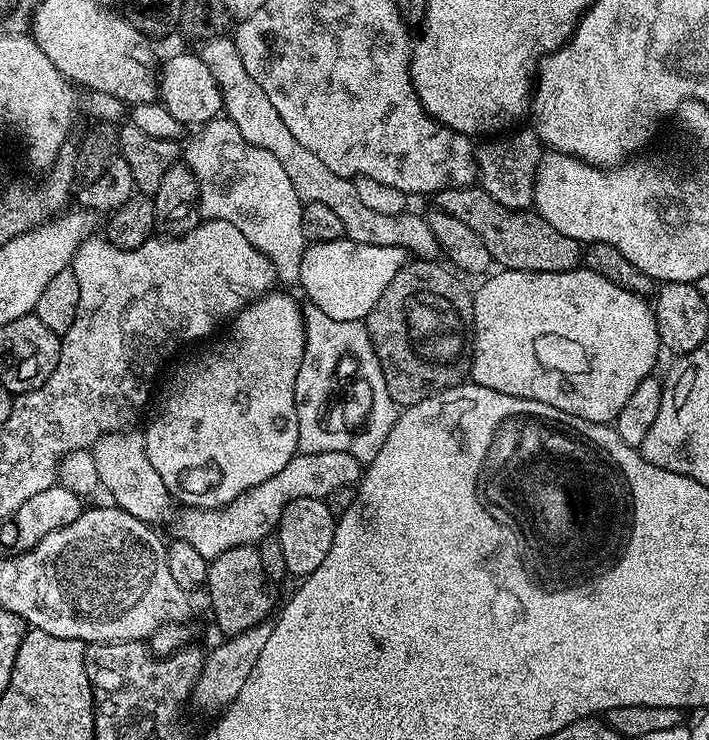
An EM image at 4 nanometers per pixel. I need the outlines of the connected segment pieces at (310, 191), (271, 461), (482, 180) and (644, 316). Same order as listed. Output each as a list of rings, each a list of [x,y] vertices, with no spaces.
[[[227,35],[215,36],[212,40],[203,41],[199,48],[198,55],[202,62],[206,62],[206,66],[210,66],[210,72],[214,74],[220,87],[224,99],[223,115],[232,120],[234,126],[238,126],[238,131],[242,138],[246,138],[246,142],[262,150],[270,150],[270,154],[274,154],[274,158],[282,162],[282,170],[286,170],[286,175],[301,201],[322,202],[330,206],[330,210],[338,214],[344,227],[344,235],[349,240],[366,242],[370,246],[398,246],[405,253],[426,260],[436,260],[441,255],[438,238],[434,238],[434,230],[430,230],[423,215],[415,216],[412,210],[405,210],[400,216],[391,216],[370,210],[359,200],[355,183],[349,177],[334,174],[330,166],[325,166],[319,158],[314,158],[314,154],[310,154],[310,150],[306,150],[306,146],[302,146],[302,142],[298,142],[298,138],[290,134],[286,122],[282,122],[278,110],[274,110],[270,98],[266,98],[262,86],[258,86],[258,82],[250,78],[246,66],[242,66],[235,39]]]
[[[273,290],[237,312],[230,327],[232,336],[210,345],[169,374],[160,397],[159,392],[155,397],[156,413],[148,428],[143,429],[146,454],[150,454],[154,470],[162,474],[162,482],[166,482],[173,497],[192,510],[223,508],[242,493],[266,482],[266,478],[274,478],[298,454],[294,382],[306,346],[302,304],[284,292]]]
[[[524,127],[485,139],[481,143],[484,145],[475,149],[479,187],[484,188],[486,194],[494,198],[494,202],[513,210],[528,210],[533,207],[536,171],[542,155],[540,137],[531,127]]]
[[[577,266],[571,272],[509,272],[500,270],[497,273],[497,276],[489,275],[483,281],[485,284],[480,289],[475,289],[474,292],[472,305],[474,306],[476,331],[470,373],[471,383],[481,384],[490,390],[498,390],[502,394],[510,394],[534,402],[546,402],[546,406],[554,406],[554,410],[566,410],[566,414],[574,414],[578,418],[589,420],[595,424],[611,425],[626,406],[630,394],[634,394],[634,390],[638,390],[638,382],[653,375],[655,368],[652,367],[655,366],[660,352],[662,353],[653,305],[645,297],[637,296],[635,292],[626,290],[622,286],[610,282],[602,274],[592,272],[583,266]]]

